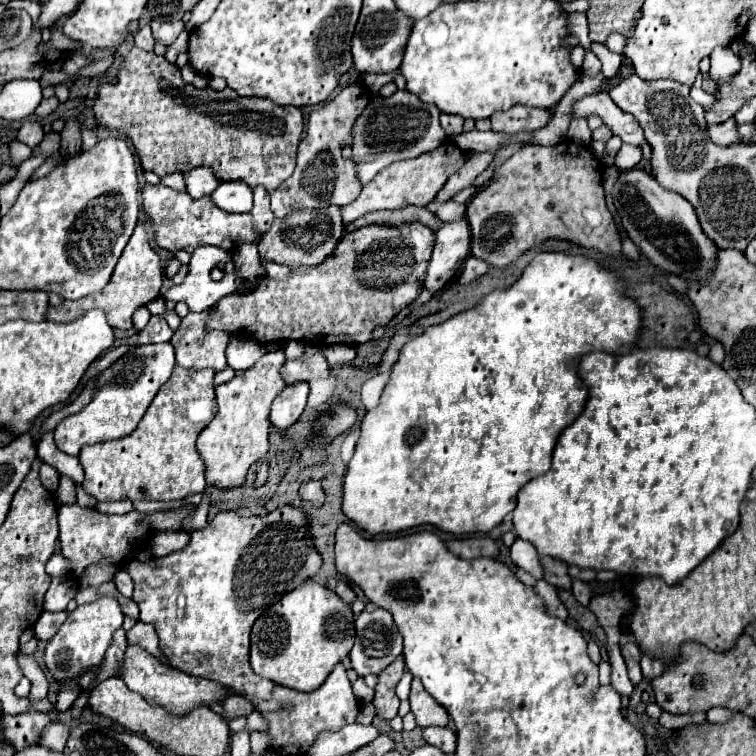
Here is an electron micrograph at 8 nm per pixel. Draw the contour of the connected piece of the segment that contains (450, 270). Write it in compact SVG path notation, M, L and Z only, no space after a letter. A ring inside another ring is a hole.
M467 220L443 222L437 230L437 244L433 248L431 262L427 266L425 288L431 292L439 292L447 282L451 282L469 254L471 232Z

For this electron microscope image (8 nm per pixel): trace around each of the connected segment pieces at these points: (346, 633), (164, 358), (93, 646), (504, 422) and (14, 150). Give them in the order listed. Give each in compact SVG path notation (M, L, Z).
M307 580L255 620L251 632L251 668L275 684L313 692L325 682L333 666L351 652L353 642L355 616L351 606L323 584Z
M169 342L147 344L141 348L135 348L129 354L125 354L123 358L119 358L105 372L101 372L99 388L97 388L93 400L79 414L67 416L55 428L57 448L63 450L65 454L79 456L83 446L129 436L141 422L143 414L147 412L147 408L149 408L151 400L155 398L155 394L159 392L159 388L171 376L173 366L175 366L175 352Z
M99 598L93 604L79 606L59 628L59 632L47 642L43 662L55 682L71 682L79 672L99 668L105 660L105 652L111 646L111 634L123 624L123 612L115 598Z
M539 252L535 260L525 268L521 280L517 280L507 290L495 290L485 296L475 310L461 312L451 320L427 328L421 336L409 340L399 354L399 360L393 364L389 382L381 394L379 404L369 410L361 422L361 436L355 446L355 454L347 466L345 484L343 484L343 512L355 522L361 530L371 536L403 532L421 524L431 524L443 532L451 534L477 534L489 532L495 528L513 508L517 492L539 474L545 474L551 468L551 454L557 442L557 436L583 412L587 400L587 386L579 380L575 366L583 354L591 351L603 351L611 354L623 354L633 348L633 342L639 336L641 312L631 298L621 294L621 282L615 272L601 268L597 262L583 256L569 256L563 252Z
M11 142L11 158L13 158L13 162L15 162L15 168L23 162L23 160L27 160L31 156L31 148L29 146L25 146L25 144L21 144L21 142Z

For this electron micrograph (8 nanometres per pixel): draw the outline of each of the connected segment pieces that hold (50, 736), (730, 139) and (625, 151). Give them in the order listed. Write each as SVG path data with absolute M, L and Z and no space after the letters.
M57 720L57 722L51 722L43 728L37 744L47 746L51 750L63 750L65 742L67 742L67 736L69 736L69 726Z
M727 120L723 124L715 124L715 126L709 126L709 136L715 144L719 146L731 146L731 144L743 144L745 140L739 136L737 128L735 128L735 120Z
M623 144L617 158L615 158L615 166L619 170L631 170L639 164L639 158L641 158L641 148L639 146L631 146L631 144Z

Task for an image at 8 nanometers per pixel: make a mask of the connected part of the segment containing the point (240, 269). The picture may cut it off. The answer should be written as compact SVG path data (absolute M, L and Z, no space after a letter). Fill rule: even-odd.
M246 243L241 248L237 248L233 254L233 264L235 264L237 276L241 280L261 280L263 274L267 274L267 272L260 260L257 244Z

